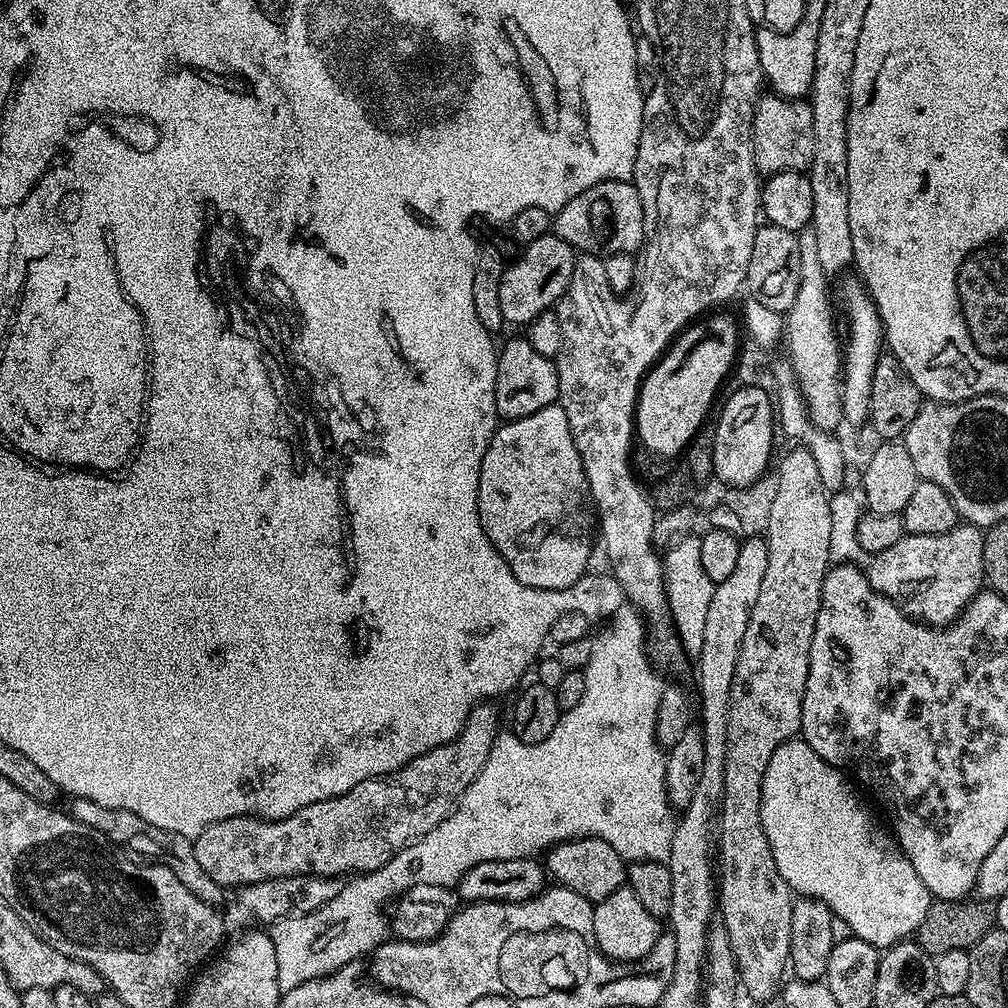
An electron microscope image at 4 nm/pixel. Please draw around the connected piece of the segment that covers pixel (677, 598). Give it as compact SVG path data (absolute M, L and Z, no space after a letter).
M688 534L677 539L672 549L663 553L664 585L668 595L668 611L672 613L672 623L680 643L688 654L699 654L702 650L702 633L706 630L706 610L710 610L710 598L714 598L716 585L710 574L702 568L702 546L700 536Z

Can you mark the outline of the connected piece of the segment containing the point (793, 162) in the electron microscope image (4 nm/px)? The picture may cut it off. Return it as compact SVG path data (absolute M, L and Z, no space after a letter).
M761 95L752 115L752 149L756 171L760 174L774 172L804 172L814 158L814 118L812 105L803 99L788 100L784 95Z

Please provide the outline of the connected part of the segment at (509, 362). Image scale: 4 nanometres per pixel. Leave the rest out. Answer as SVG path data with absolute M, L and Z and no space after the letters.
M527 338L520 340L508 340L504 344L504 349L499 349L496 356L496 414L497 417L503 418L505 421L517 420L518 418L526 418L530 414L538 414L538 410L542 410L546 406L557 403L560 398L558 390L558 374L556 373L556 365L551 359L542 354L538 354L538 350L534 350L534 346L530 346Z

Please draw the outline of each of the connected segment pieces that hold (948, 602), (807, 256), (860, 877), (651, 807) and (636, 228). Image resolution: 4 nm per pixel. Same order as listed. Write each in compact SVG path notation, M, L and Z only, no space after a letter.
M960 522L946 534L918 534L917 536L905 534L901 540L894 542L894 546L875 553L867 561L866 575L870 586L874 586L878 594L890 598L912 619L933 626L951 624L964 611L964 607L985 587L984 532L975 524Z
M810 230L799 233L802 254L802 278L798 280L798 295L794 306L784 316L783 339L788 340L788 354L796 385L808 407L808 417L821 430L835 433L836 427L844 420L840 401L842 383L842 346L834 336L832 326L832 306L828 298L828 277L818 262L818 238Z
M803 738L784 740L782 746L778 746L778 750L774 750L774 754L770 754L770 766L766 766L766 774L762 778L762 798L760 799L762 830L766 834L766 842L770 842L770 850L774 854L774 866L778 866L778 874L782 874L782 878L788 883L788 887L792 889L793 893L826 902L826 906L830 906L833 917L841 925L844 923L849 928L847 931L851 935L883 950L892 947L893 944L899 944L901 940L909 939L919 929L922 918L926 918L930 906L934 903L934 897L926 890L922 878L918 878L914 866L910 866L906 854L896 843L891 831L883 823L880 825L876 821L877 813L875 811L872 813L864 805L864 800L856 793L855 787L857 788L857 785L841 769L835 768L830 762L822 759Z
M627 602L618 606L605 624L608 625L600 633L595 633L590 660L582 669L586 691L578 706L561 715L550 738L527 744L518 739L515 732L501 731L478 778L470 782L453 812L438 822L426 838L418 838L414 846L406 846L406 850L390 858L386 866L349 879L349 884L341 887L338 898L330 898L322 910L314 910L314 914L305 916L287 916L271 925L281 992L294 990L294 986L302 986L302 982L328 976L342 966L364 960L375 952L378 945L385 943L390 936L386 905L415 884L447 882L456 886L466 870L482 862L532 858L556 844L582 838L602 838L610 842L625 862L668 863L678 816L666 794L666 752L656 743L658 702L666 681L655 672L657 669L649 653L644 653L646 621L636 607Z
M631 179L603 180L598 182L598 186L590 186L590 190L582 190L578 198L570 198L562 210L554 213L551 231L580 254L601 258L623 252L636 254L641 251L646 240L646 204Z

